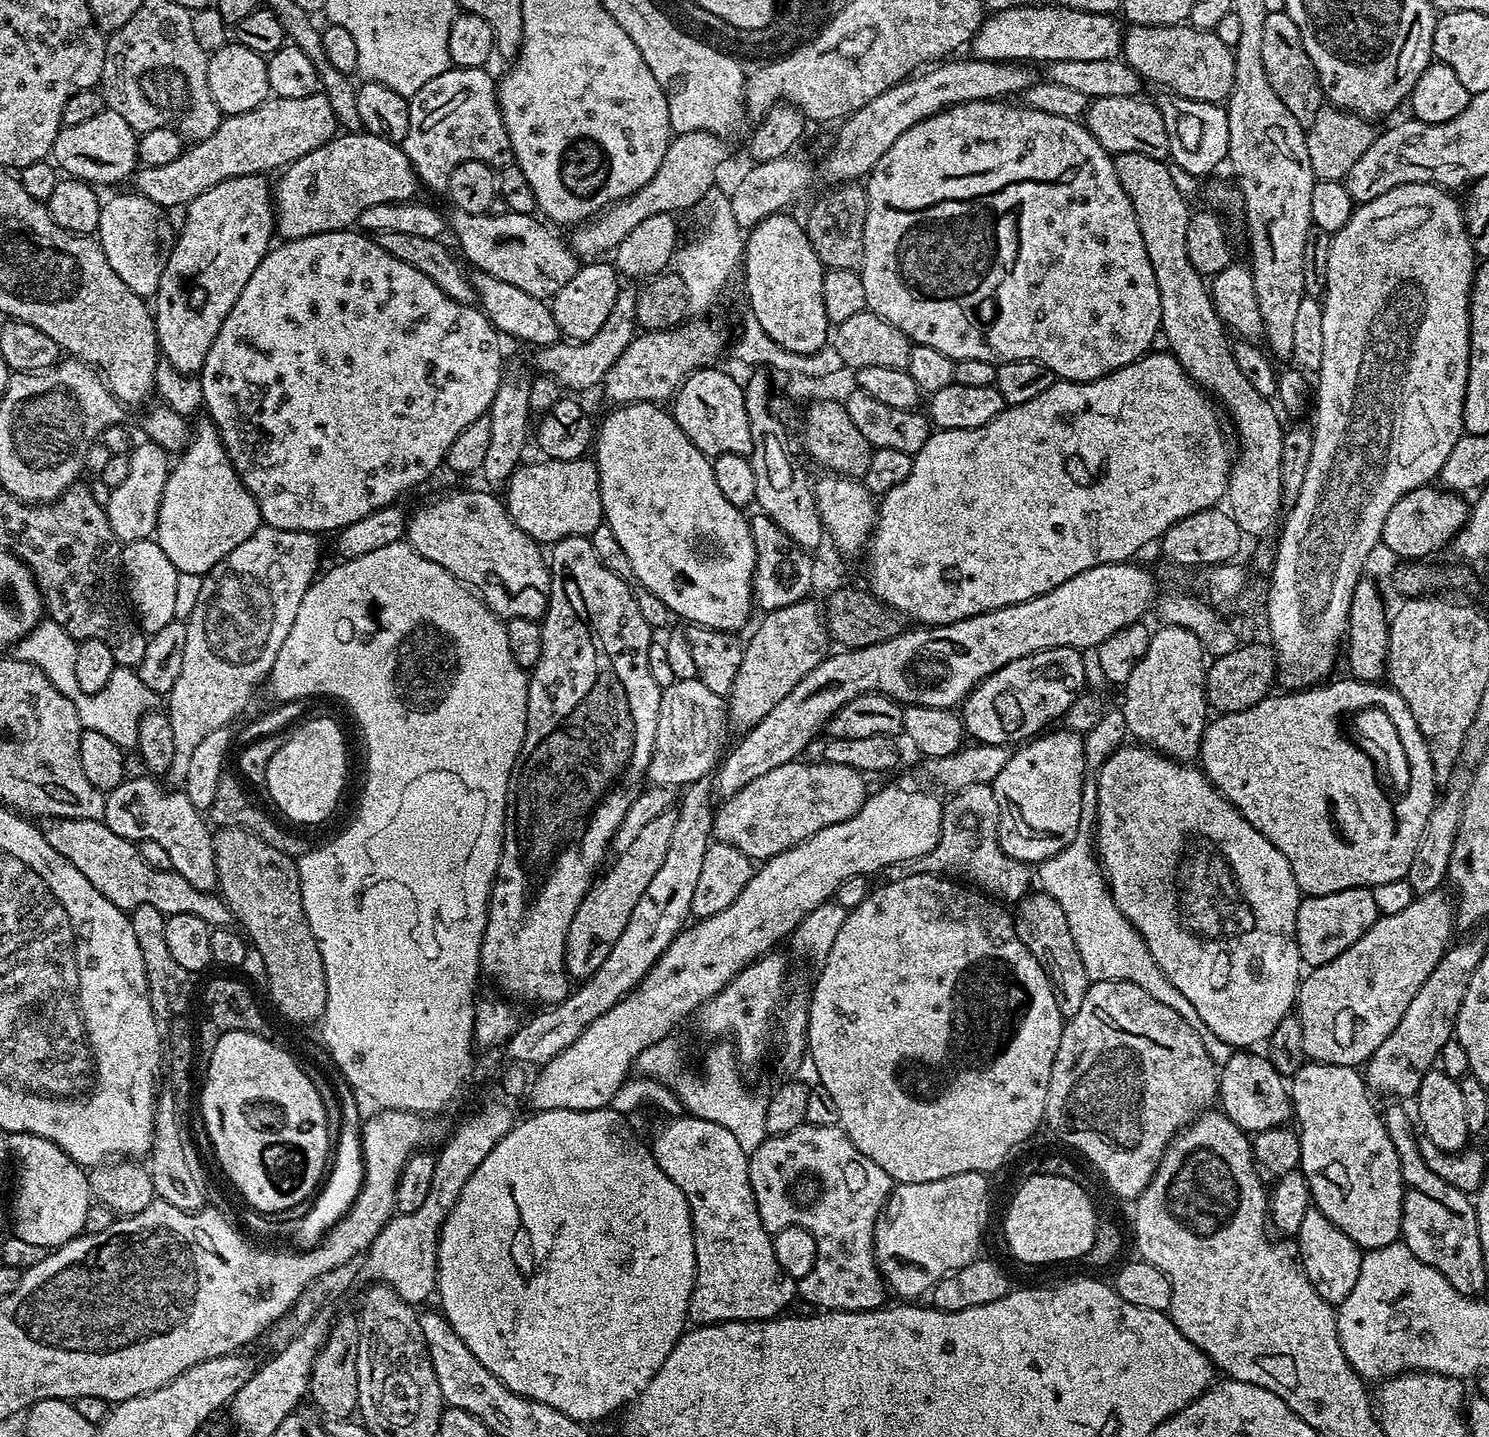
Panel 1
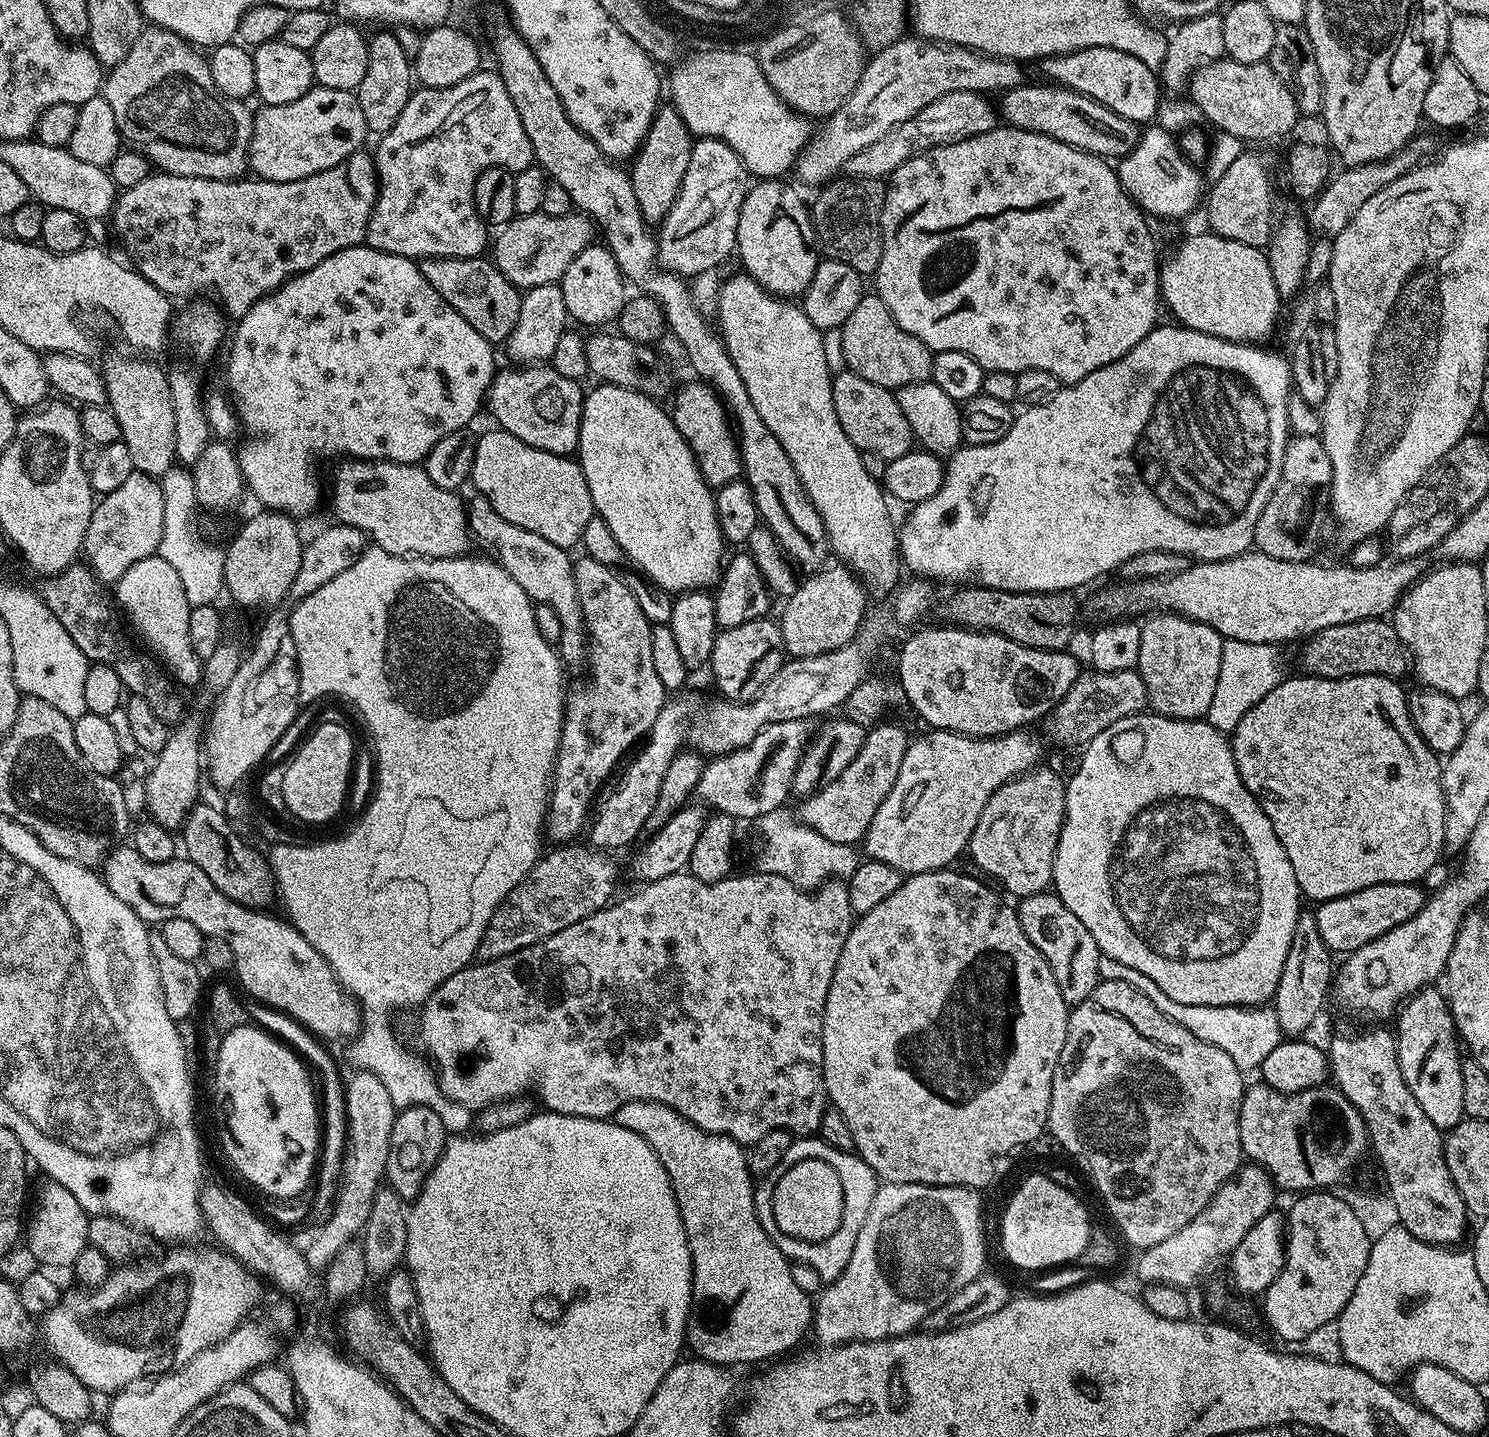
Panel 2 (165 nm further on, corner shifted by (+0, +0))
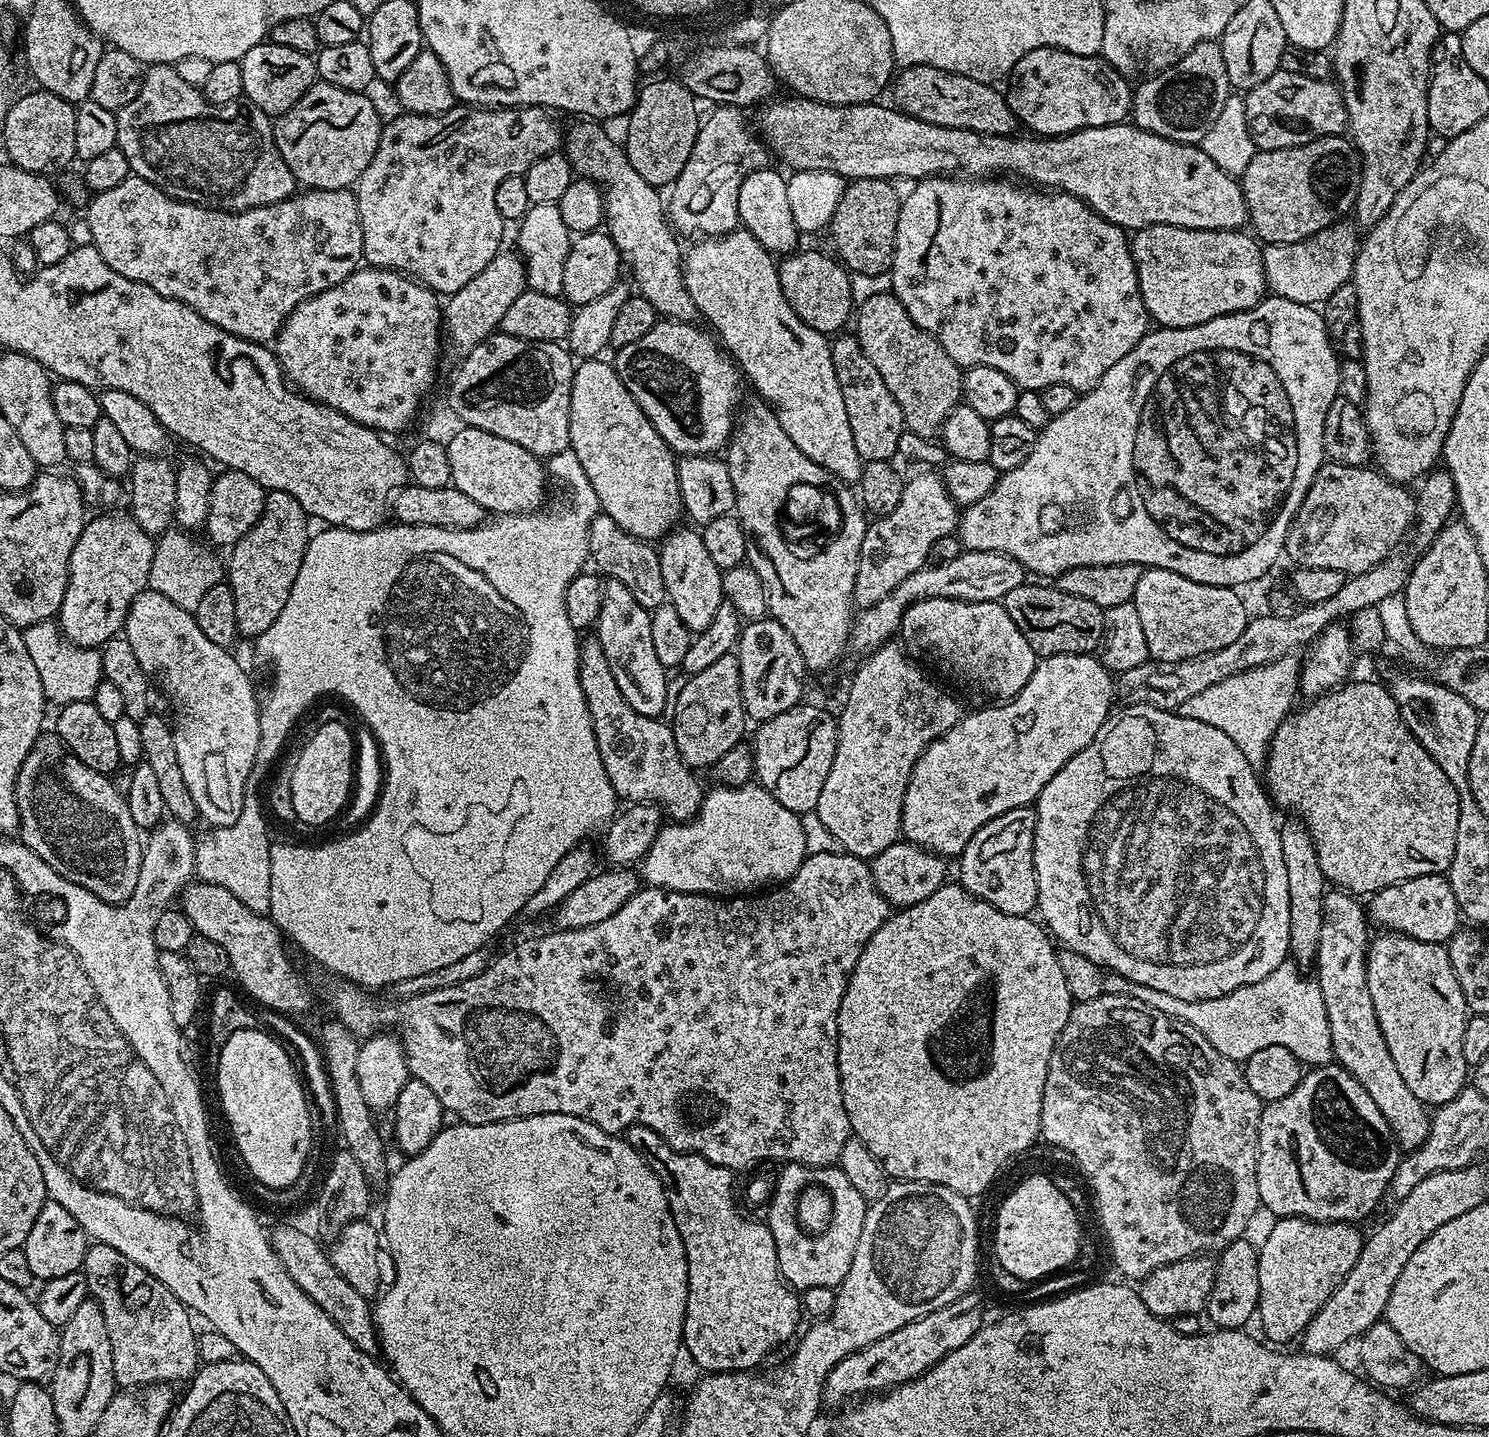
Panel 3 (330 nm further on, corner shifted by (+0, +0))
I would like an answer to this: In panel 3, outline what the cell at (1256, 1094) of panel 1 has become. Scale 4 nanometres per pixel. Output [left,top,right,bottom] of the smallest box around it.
[1258,1062,1402,1224]

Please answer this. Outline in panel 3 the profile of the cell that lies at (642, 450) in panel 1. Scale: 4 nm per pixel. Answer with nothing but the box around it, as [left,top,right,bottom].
[570,358,682,541]

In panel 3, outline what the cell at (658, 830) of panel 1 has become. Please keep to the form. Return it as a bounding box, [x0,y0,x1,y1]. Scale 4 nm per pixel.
[670,654,746,770]

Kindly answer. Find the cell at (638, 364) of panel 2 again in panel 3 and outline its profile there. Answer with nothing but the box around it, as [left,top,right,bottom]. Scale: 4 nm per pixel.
[614,319,742,456]

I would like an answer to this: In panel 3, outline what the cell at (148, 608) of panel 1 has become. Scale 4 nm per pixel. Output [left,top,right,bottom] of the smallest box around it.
[122,590,262,830]

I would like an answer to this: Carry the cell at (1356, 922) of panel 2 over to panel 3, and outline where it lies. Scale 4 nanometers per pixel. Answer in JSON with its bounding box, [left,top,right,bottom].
[1366,875,1462,945]

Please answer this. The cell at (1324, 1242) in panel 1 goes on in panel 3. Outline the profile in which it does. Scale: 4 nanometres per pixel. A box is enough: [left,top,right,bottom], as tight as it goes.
[1258,1216,1365,1346]

